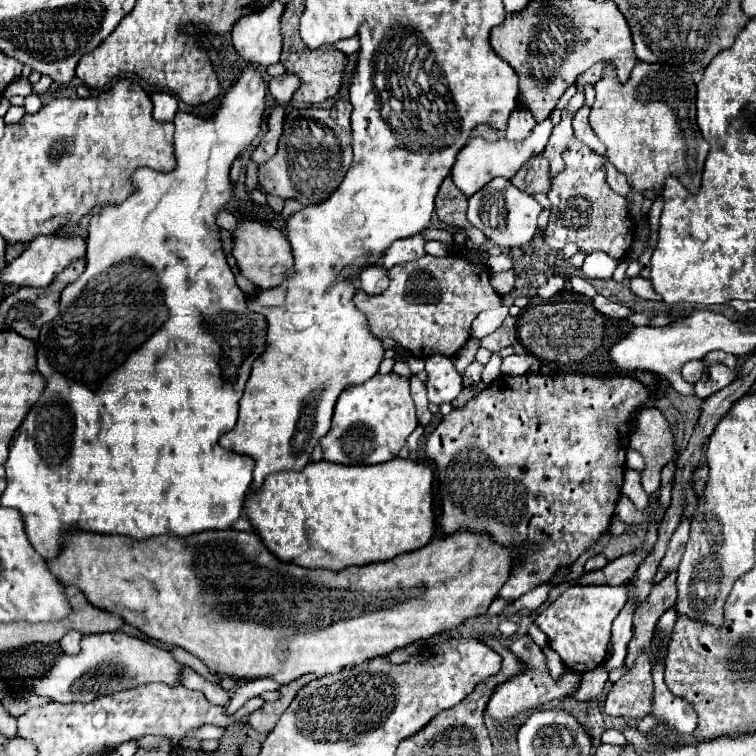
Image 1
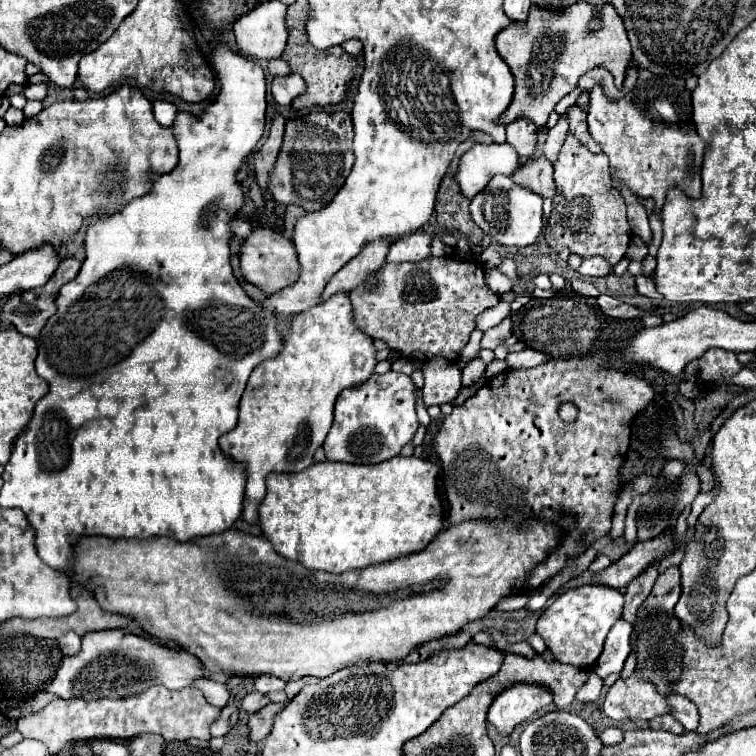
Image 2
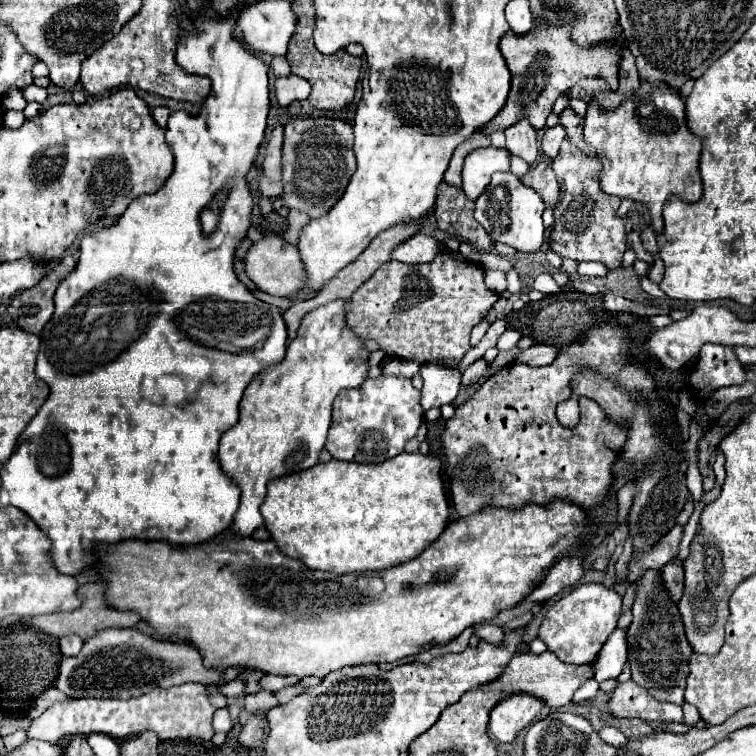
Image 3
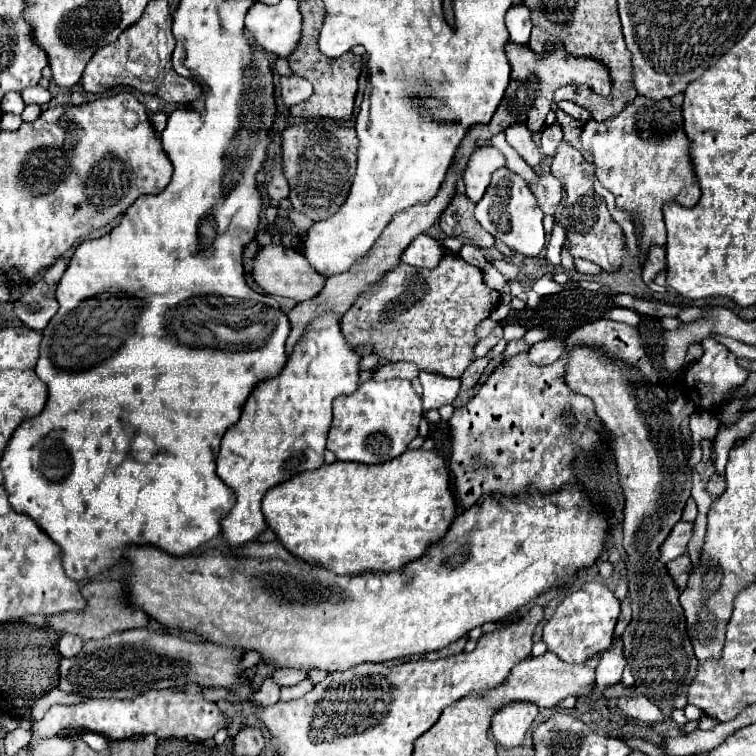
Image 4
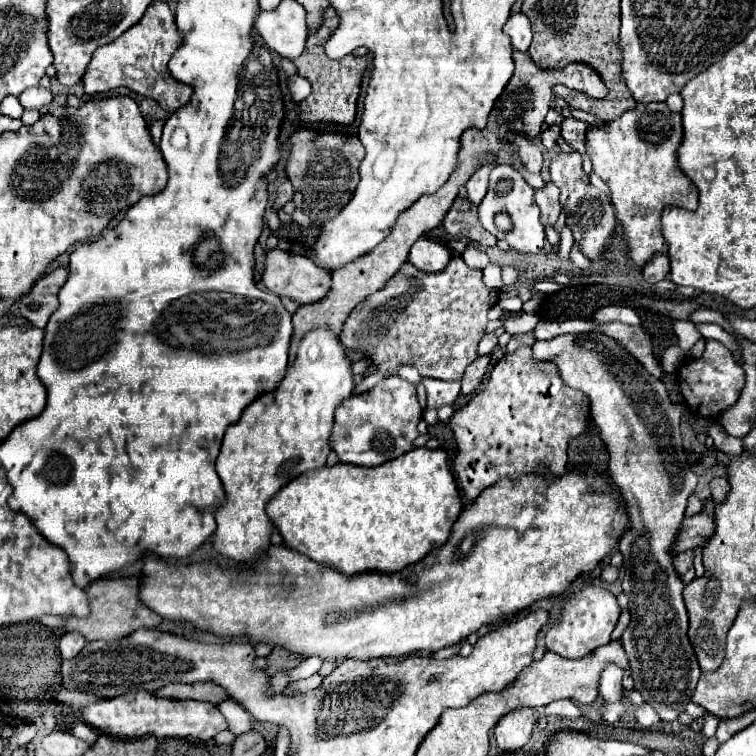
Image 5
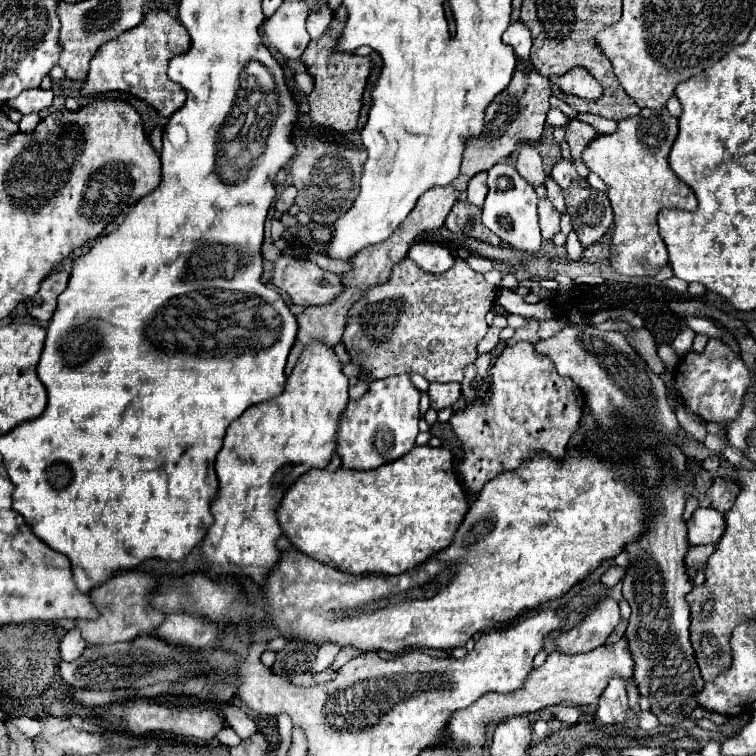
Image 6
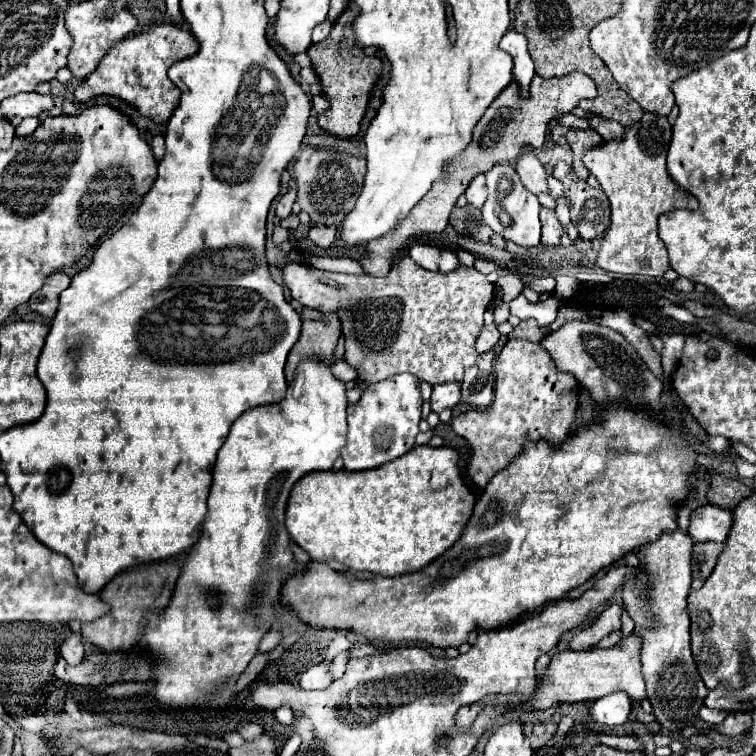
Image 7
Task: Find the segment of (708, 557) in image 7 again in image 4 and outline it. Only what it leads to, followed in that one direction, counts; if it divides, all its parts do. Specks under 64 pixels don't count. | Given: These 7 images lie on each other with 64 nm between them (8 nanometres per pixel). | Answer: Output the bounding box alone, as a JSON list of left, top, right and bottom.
[666,554,690,592]

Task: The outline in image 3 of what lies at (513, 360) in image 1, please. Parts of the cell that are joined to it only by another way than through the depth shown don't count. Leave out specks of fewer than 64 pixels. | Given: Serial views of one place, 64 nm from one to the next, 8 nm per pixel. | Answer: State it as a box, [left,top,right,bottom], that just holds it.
[514,344,558,366]

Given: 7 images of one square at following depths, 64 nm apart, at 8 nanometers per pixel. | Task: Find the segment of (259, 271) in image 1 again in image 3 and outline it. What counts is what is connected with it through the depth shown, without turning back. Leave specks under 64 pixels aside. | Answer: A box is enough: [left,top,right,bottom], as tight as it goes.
[244,234,306,296]

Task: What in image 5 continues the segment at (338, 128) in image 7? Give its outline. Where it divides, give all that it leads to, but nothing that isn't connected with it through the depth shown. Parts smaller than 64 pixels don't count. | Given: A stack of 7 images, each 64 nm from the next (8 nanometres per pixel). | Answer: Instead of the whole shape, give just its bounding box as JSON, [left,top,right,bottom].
[294,8,366,124]

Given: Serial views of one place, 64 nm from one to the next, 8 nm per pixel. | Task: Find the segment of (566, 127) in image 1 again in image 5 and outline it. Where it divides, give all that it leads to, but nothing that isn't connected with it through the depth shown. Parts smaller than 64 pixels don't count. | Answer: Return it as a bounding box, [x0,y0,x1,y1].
[540,124,560,150]

